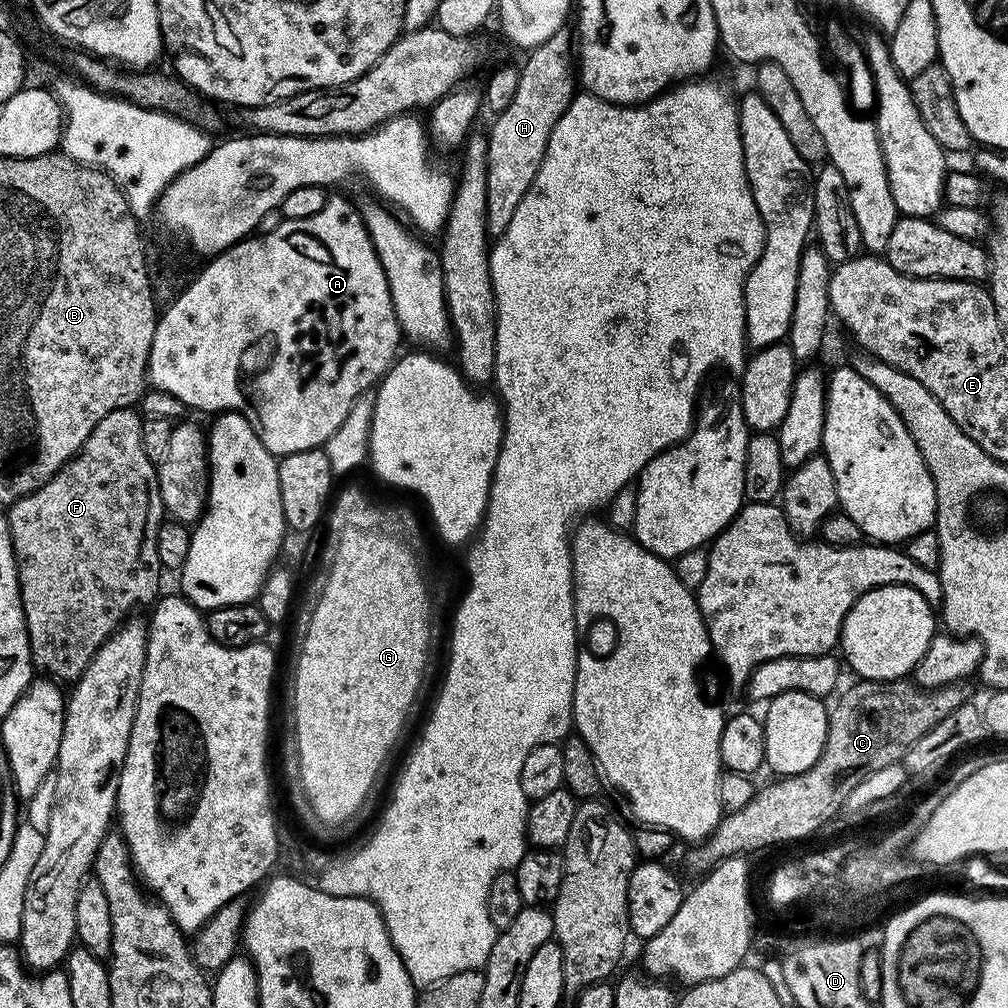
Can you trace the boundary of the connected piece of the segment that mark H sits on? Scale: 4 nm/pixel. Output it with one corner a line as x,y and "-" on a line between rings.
562,27
554,38
546,38
527,53
524,65
518,68
518,90
506,110
495,113
492,129
487,129
486,218
489,237
498,238
510,226
518,202
530,190
544,161
550,134
578,92
578,64
574,59
574,36

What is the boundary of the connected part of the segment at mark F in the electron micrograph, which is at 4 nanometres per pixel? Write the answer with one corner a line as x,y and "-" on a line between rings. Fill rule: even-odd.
135,407
116,408
106,414
94,426
89,437
86,438
84,446
75,457
69,460
63,468
58,469
52,478
40,488
18,498
6,512
8,529
12,535
12,553
16,559
16,577
20,587
20,601
28,631
28,645
32,662
37,673
57,682
79,680
80,675
86,670
86,666
90,666
94,654
98,654
98,650
115,634
117,628
135,613
132,611
139,604
149,603
148,605
151,605
161,591
159,588
162,569
158,562
158,530
161,524
165,523
166,513
158,486
158,468
142,446
142,416
139,416
136,411

